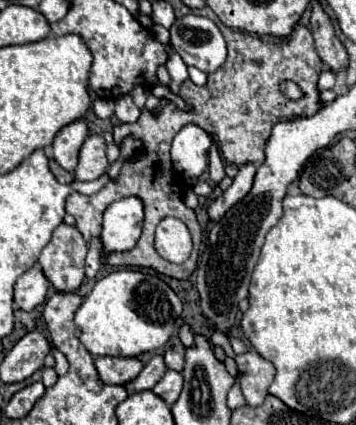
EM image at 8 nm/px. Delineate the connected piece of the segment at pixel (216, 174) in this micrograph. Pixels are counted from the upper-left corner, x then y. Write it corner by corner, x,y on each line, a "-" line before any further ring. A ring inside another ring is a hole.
211,135
211,139
213,139
213,147
209,149
209,175
215,183
219,183
225,177
225,167
223,167
223,159
221,159
217,141
213,135

